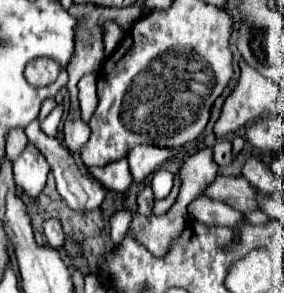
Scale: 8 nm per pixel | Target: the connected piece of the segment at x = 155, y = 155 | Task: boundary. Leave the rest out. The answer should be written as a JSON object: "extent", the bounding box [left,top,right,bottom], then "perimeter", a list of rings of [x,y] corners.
{"extent":[128,145,174,183],"perimeter":[[[138,145],[128,153],[128,165],[136,183],[142,183],[150,173],[154,173],[164,161],[174,157],[172,149],[154,147],[154,145]]]}

